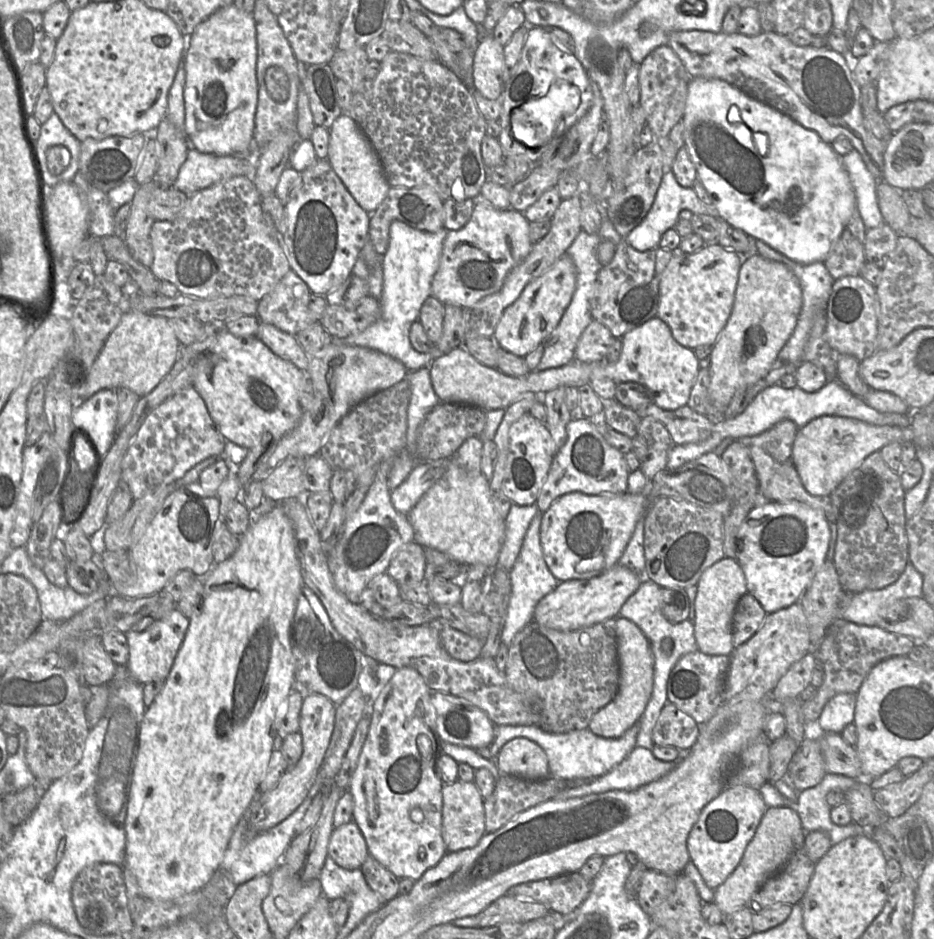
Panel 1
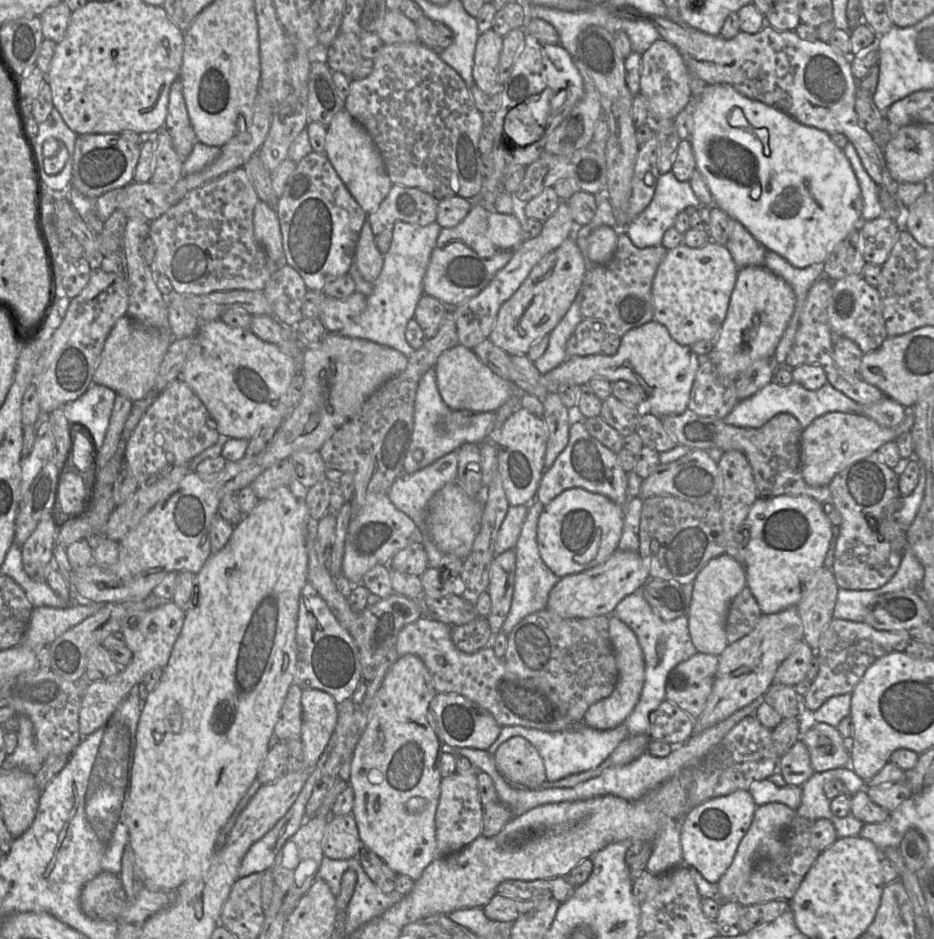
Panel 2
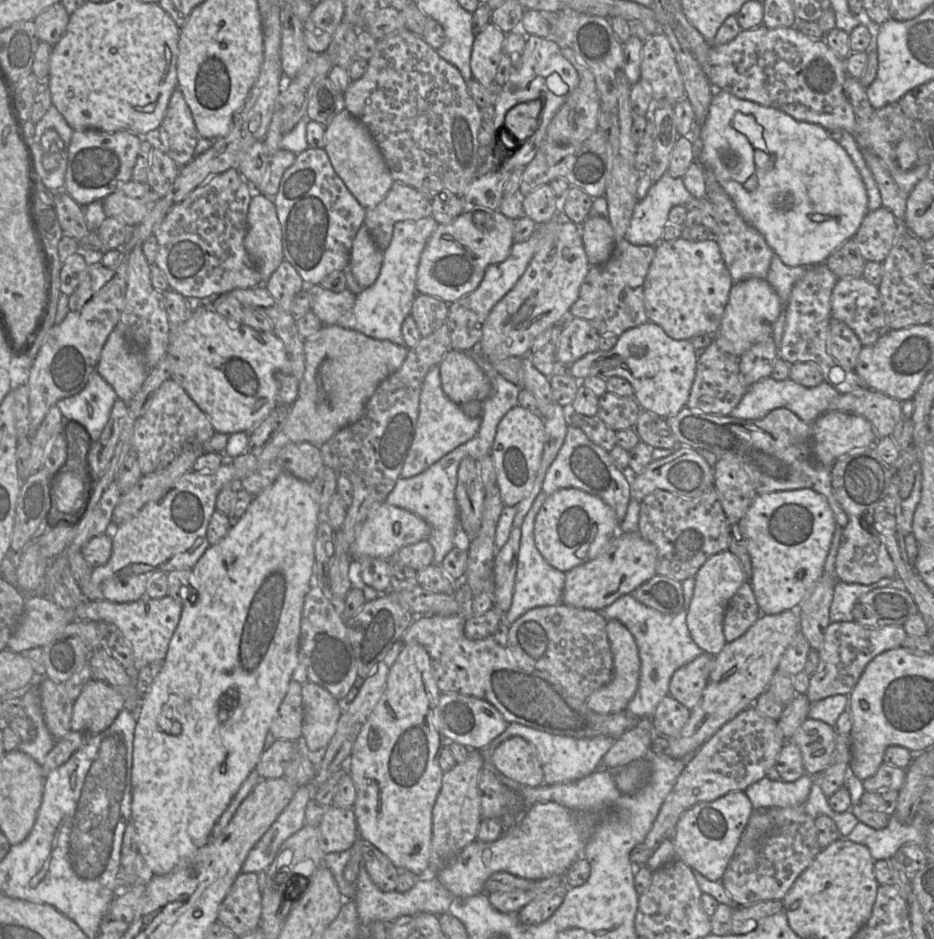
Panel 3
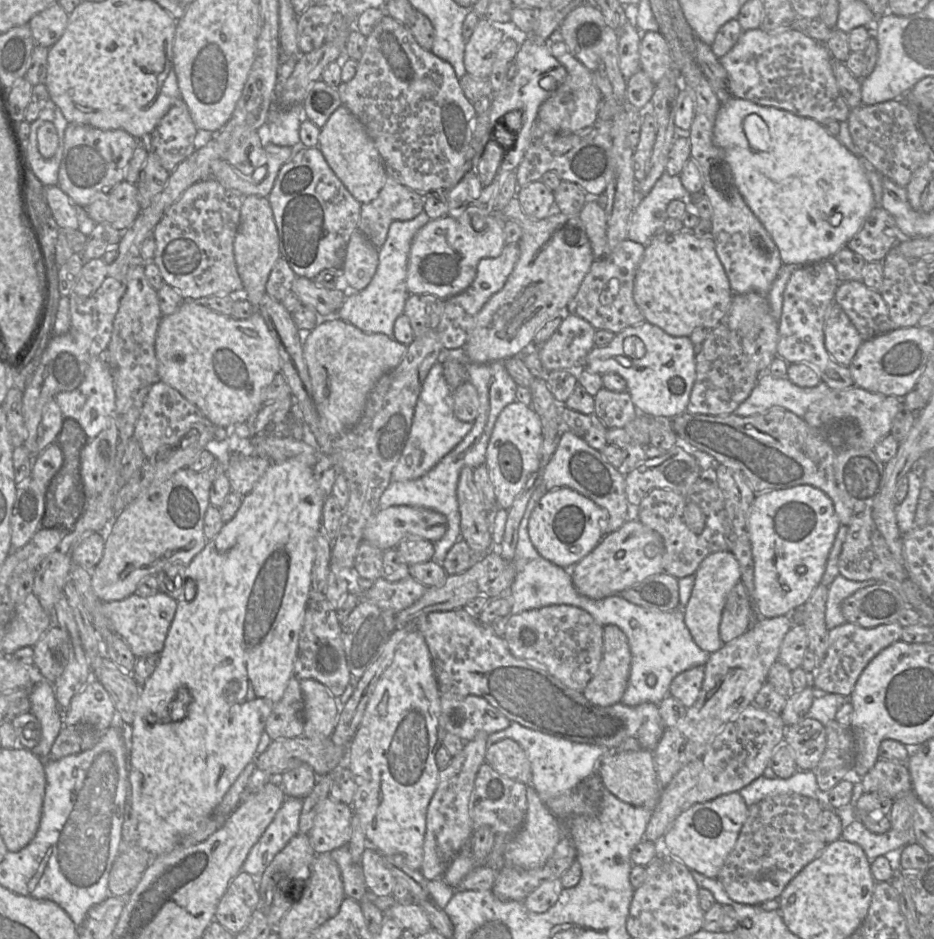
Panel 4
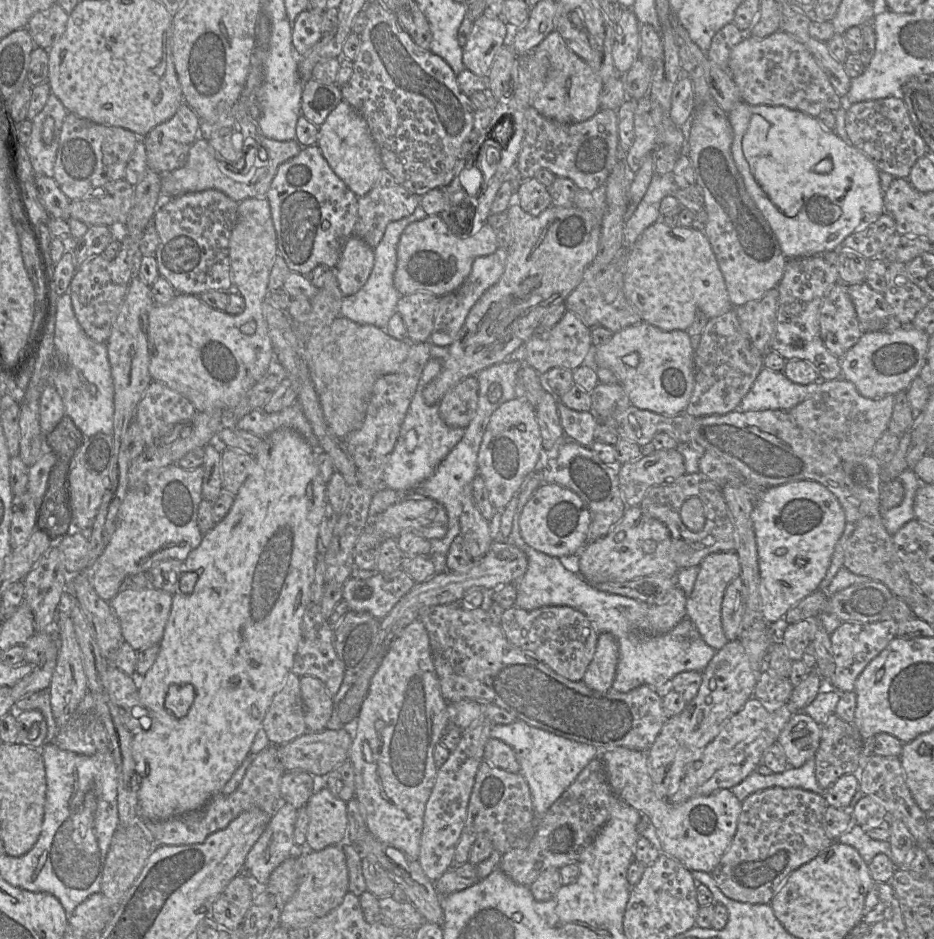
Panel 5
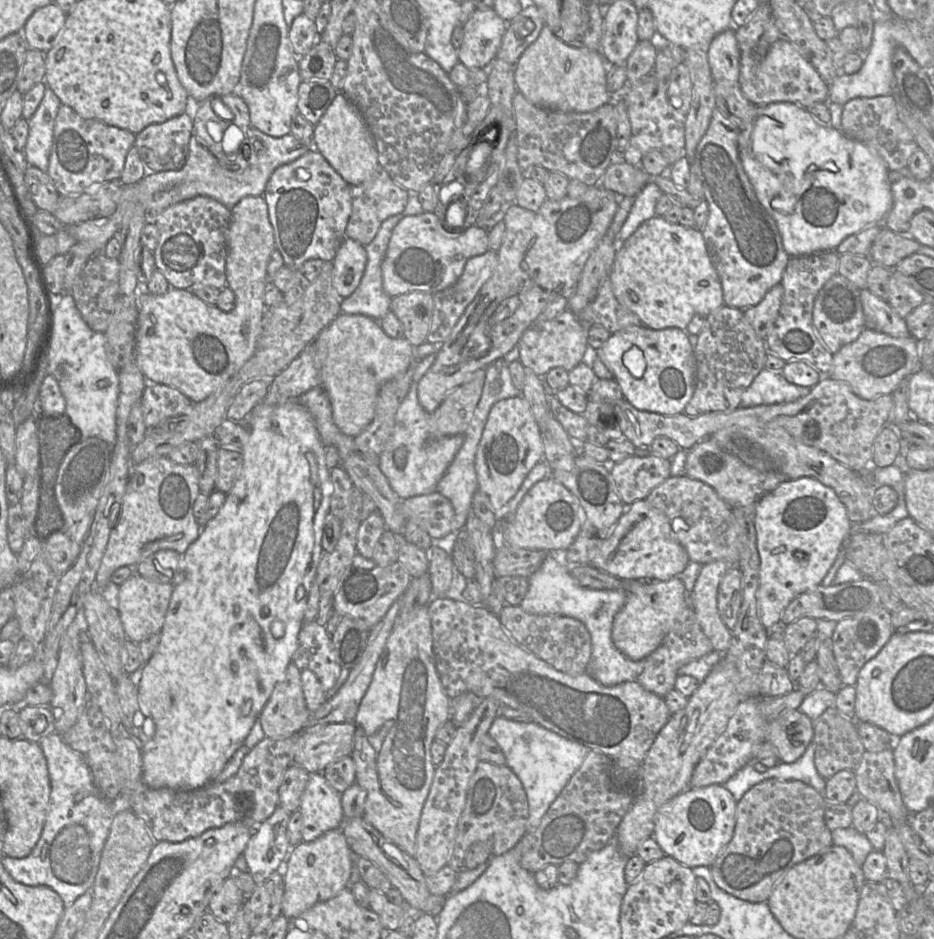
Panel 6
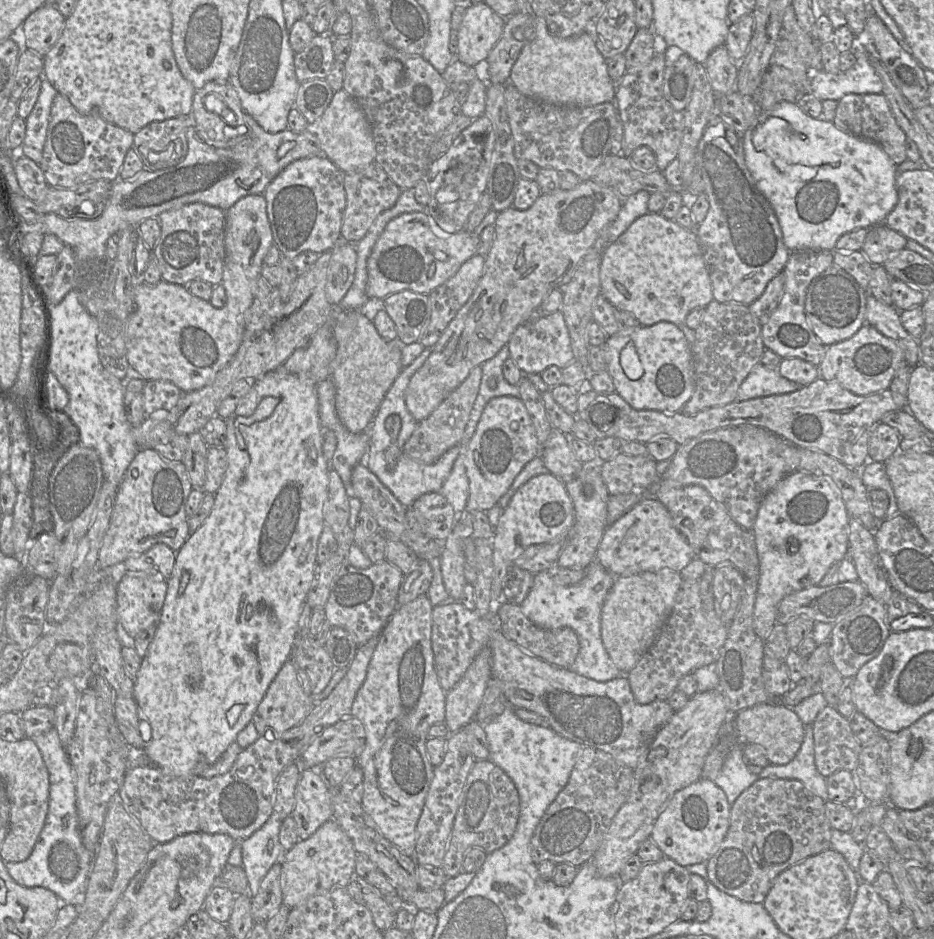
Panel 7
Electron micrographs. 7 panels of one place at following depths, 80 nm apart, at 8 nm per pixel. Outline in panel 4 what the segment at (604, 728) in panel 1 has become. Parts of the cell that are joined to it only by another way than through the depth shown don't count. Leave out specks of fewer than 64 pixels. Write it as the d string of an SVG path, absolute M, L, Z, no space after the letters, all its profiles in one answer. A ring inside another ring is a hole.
M616 625L603 627L603 653L598 670L585 687L585 698L607 707L621 702L631 669L631 652L626 635Z

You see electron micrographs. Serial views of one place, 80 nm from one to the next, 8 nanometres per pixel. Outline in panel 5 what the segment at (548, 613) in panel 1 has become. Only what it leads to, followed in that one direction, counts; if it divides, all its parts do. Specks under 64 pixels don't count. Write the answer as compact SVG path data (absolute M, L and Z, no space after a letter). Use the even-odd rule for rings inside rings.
M628 506L622 519L604 537L586 543L578 555L579 575L589 582L630 581L645 576L676 577L680 570L674 561L674 546L668 528L649 516L640 506Z

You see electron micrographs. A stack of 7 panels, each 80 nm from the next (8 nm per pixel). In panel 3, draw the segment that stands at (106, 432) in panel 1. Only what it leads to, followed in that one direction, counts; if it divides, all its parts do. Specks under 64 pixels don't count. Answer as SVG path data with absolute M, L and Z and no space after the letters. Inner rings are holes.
M95 370L90 375L86 386L79 393L59 400L56 405L65 421L74 420L84 426L91 442L95 442L99 439L117 399L118 396L113 387Z

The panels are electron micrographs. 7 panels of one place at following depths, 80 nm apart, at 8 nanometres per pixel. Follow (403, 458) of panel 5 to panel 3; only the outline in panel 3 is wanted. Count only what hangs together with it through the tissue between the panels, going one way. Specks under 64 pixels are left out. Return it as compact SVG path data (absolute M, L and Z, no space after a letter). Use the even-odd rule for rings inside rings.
M439 366L432 367L422 384L415 433L400 477L410 478L425 471L443 456L472 439L480 424L481 417L468 417L460 405L447 397L441 386Z

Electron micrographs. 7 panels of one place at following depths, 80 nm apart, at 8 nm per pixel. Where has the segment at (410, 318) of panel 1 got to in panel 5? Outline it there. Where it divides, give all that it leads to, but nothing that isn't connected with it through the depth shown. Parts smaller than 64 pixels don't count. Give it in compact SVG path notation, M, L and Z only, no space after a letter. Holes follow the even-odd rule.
M418 205L411 215L387 225L382 240L374 248L374 266L368 280L356 293L343 297L340 315L359 324L370 324L386 329L389 319L397 313L397 303L401 296L394 284L397 248L401 234L410 223L422 220L427 216L422 206Z

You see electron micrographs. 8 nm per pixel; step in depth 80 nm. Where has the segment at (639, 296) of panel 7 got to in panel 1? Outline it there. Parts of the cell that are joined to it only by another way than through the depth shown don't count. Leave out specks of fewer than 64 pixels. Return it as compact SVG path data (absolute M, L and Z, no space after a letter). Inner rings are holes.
M706 243L703 248L694 253L684 253L679 249L672 252L674 252L673 257L660 281L660 298L656 317L670 327L674 339L680 345L692 350L701 345L713 346L731 314L743 256L718 243Z

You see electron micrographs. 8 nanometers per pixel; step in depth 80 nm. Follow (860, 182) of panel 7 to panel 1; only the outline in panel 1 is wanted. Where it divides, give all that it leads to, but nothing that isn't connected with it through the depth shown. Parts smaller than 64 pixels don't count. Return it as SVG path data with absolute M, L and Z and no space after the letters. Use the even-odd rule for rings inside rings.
M720 79L690 80L682 120L685 146L719 216L797 263L824 262L856 207L849 175L832 145L788 115ZM758 132L768 136L767 156L760 154L754 142L753 134Z

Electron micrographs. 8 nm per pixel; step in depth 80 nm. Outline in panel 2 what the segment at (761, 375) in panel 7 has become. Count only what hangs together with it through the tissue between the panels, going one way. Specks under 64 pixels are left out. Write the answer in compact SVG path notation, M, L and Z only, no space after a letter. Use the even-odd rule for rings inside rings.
M771 381L753 396L738 401L734 409L722 420L737 427L760 428L772 417L783 412L793 415L804 429L813 420L829 412L862 414L863 406L836 390L828 382L817 390L807 390L795 382L782 386Z

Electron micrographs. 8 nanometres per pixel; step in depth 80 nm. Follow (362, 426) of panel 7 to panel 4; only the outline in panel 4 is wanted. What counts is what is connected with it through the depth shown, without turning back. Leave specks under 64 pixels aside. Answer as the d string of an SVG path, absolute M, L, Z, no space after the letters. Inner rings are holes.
M338 316L321 318L315 328L303 334L303 355L312 384L314 404L322 426L329 435L337 435L358 423L374 385L381 376L400 364L407 352L407 347L385 334L363 332Z

